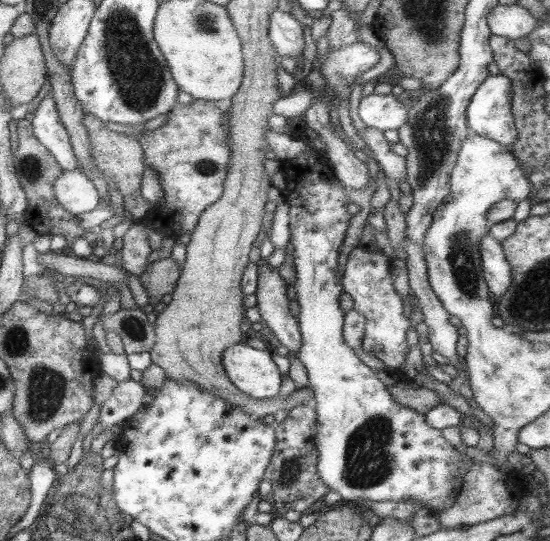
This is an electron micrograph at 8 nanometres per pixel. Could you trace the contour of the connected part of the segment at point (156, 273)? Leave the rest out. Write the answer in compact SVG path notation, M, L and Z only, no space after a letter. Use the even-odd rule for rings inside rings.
M172 257L159 259L146 265L139 278L142 287L148 293L149 308L154 302L160 302L164 295L170 295L174 291L180 272L181 268Z

